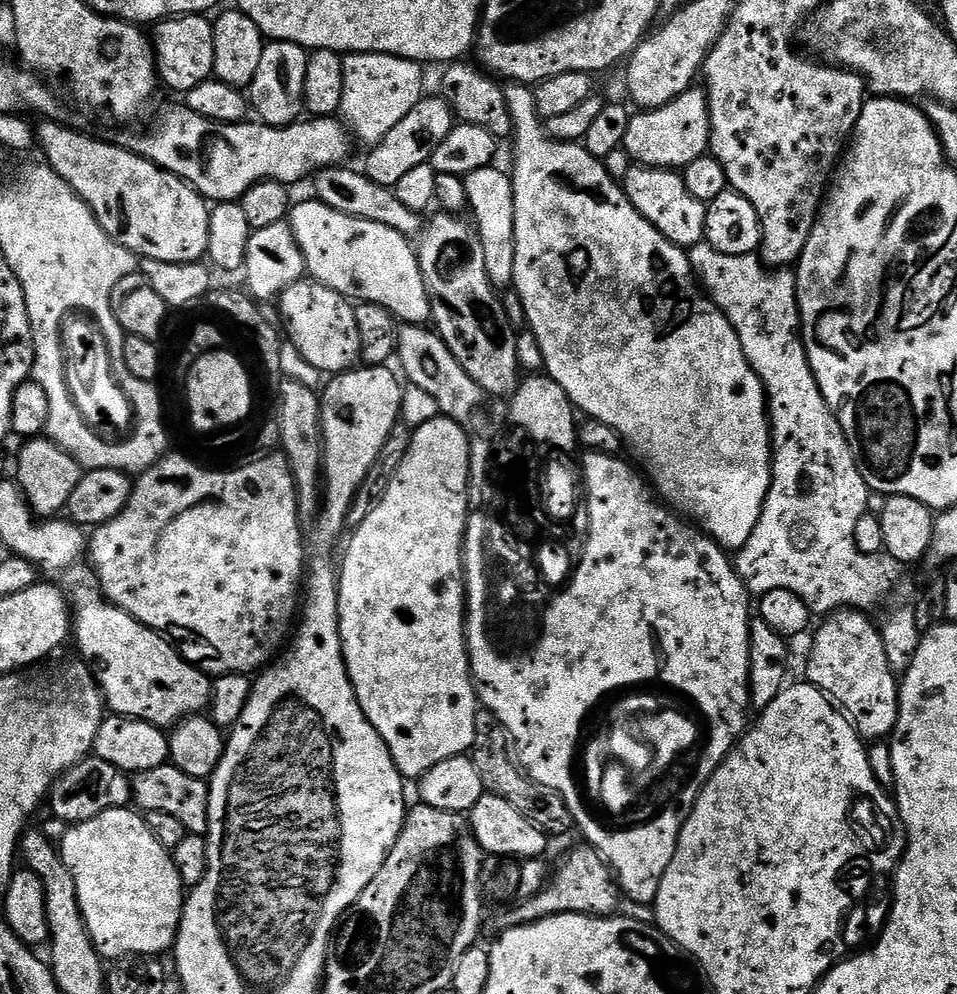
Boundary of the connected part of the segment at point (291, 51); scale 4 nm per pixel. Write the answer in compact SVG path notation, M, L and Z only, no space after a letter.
M283 42L265 43L262 50L262 62L258 62L258 74L254 74L252 83L246 89L246 95L250 101L253 113L257 112L259 119L269 128L286 128L289 124L295 124L301 119L304 112L304 83L306 82L306 62L309 53L298 44L286 44Z

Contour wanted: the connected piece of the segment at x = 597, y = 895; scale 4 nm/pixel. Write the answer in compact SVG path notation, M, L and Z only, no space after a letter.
M583 847L574 849L557 868L554 868L548 883L538 894L534 894L529 900L519 901L509 911L513 911L508 916L509 925L532 924L535 920L567 912L577 912L587 916L610 916L619 909L616 907L619 906L620 900L622 901L622 893L611 868L595 848Z

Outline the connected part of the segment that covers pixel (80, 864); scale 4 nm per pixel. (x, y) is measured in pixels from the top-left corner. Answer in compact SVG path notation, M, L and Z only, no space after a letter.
M131 807L111 808L98 814L98 818L71 825L67 831L58 840L60 856L74 878L80 913L101 957L115 962L131 955L159 957L160 952L167 948L169 951L176 943L180 919L184 917L186 889L182 878L178 878L171 851L150 834L150 826L146 826L143 815Z

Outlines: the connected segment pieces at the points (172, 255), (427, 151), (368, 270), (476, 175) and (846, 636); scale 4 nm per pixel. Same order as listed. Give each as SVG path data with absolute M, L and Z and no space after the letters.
M45 119L43 123L41 128L35 129L34 140L48 159L45 160L47 167L57 172L90 205L102 230L106 230L106 234L110 234L123 248L129 248L144 260L175 264L195 264L207 257L212 217L210 204L191 184L179 180L164 168L151 164L143 156L128 151L127 147L120 145L119 148L116 144L95 140L84 132L63 128L63 123L54 120Z
M436 94L430 96L420 99L414 110L410 110L410 114L406 114L406 118L402 118L402 122L398 122L398 126L390 130L390 134L386 134L379 142L371 145L369 152L372 153L365 158L362 165L362 171L370 178L370 182L383 188L395 189L398 181L409 170L429 163L434 150L442 146L442 138L446 138L446 134L450 134L454 126L454 117L450 106L443 98Z
M315 198L304 200L301 204L300 201L293 203L290 223L300 253L304 255L307 275L317 284L332 288L339 296L349 301L382 306L392 317L405 325L424 326L429 323L432 305L428 302L428 291L409 237L403 236L390 226L382 226L382 222L370 222L342 214Z
M497 166L474 170L463 177L464 192L468 195L468 204L472 207L471 219L484 247L486 274L493 286L512 284L514 278L514 186L512 177Z
M837 610L827 617L828 620L816 632L812 640L812 649L808 652L807 683L820 688L838 705L854 726L860 739L865 742L880 742L891 737L898 722L900 709L900 689L897 673L893 672L888 655L884 649L884 637L872 625L871 615L860 610Z

